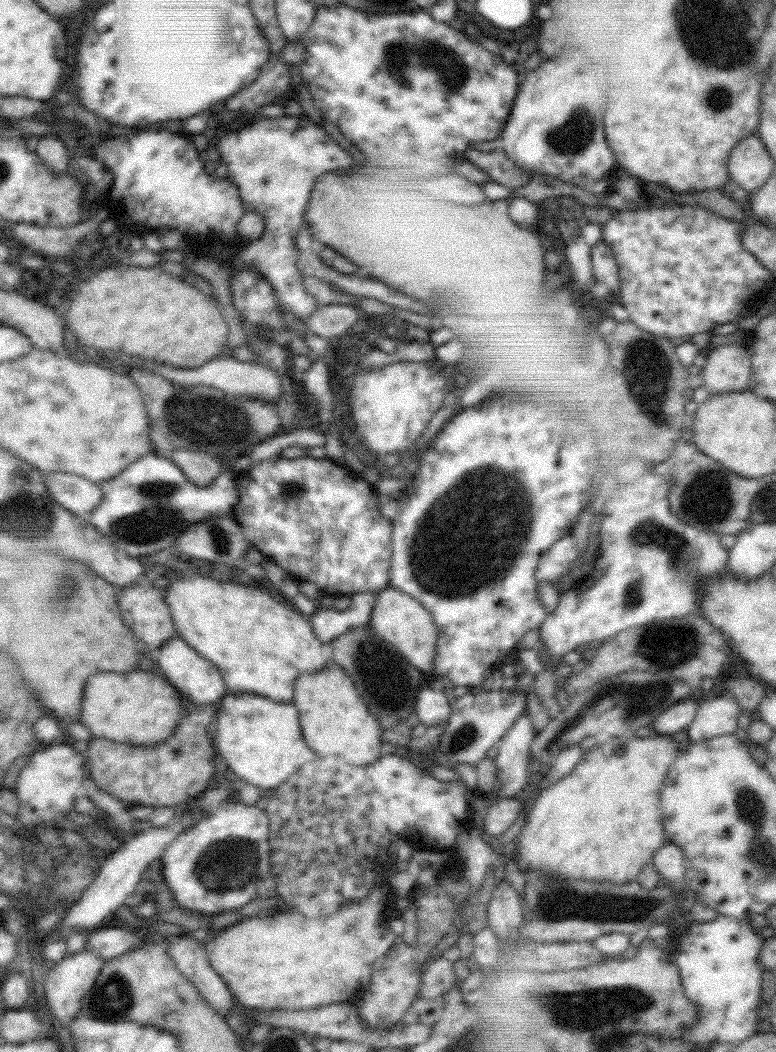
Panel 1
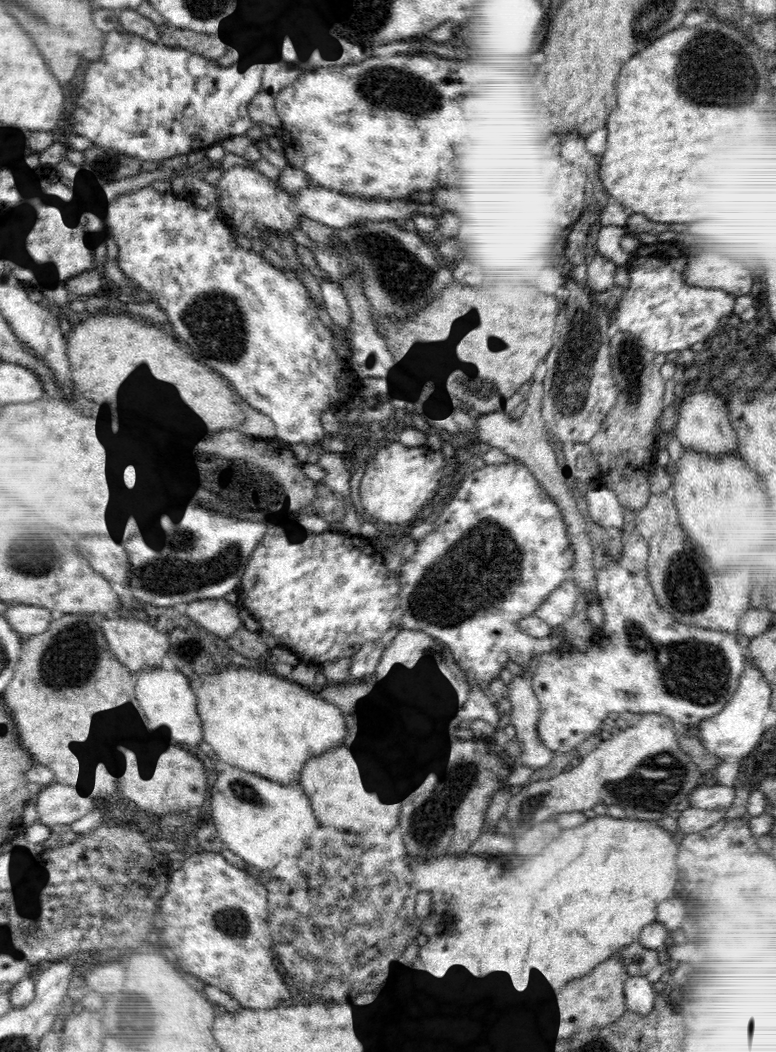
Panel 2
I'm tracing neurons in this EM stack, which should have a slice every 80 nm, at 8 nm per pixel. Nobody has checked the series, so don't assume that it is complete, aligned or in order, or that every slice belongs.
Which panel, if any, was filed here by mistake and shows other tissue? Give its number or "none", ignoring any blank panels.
none

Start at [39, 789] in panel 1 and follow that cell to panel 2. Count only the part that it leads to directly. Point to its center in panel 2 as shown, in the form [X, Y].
[59, 805]

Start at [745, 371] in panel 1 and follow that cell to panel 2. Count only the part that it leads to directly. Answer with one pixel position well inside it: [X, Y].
[702, 421]

